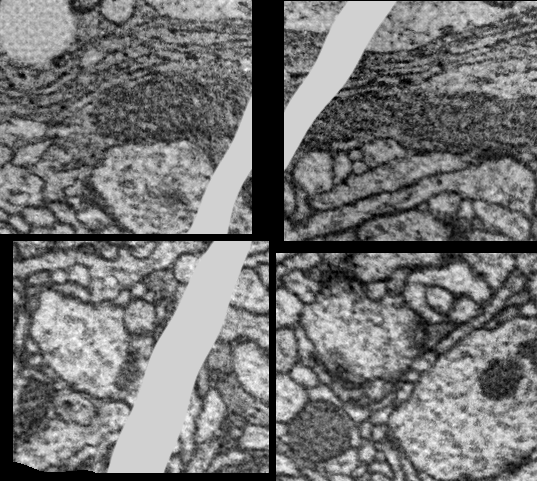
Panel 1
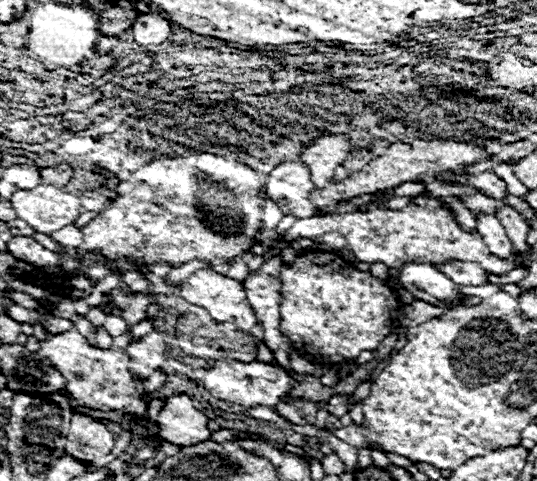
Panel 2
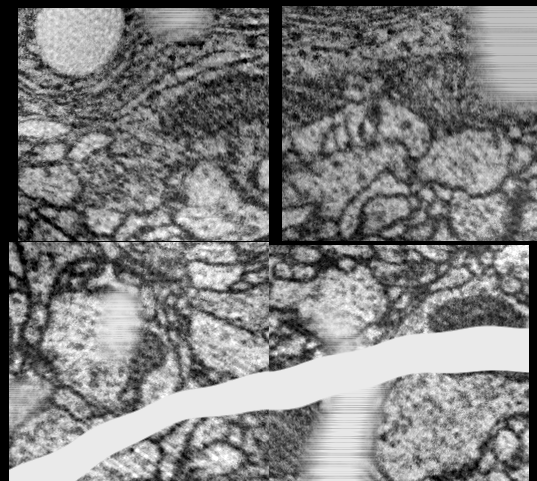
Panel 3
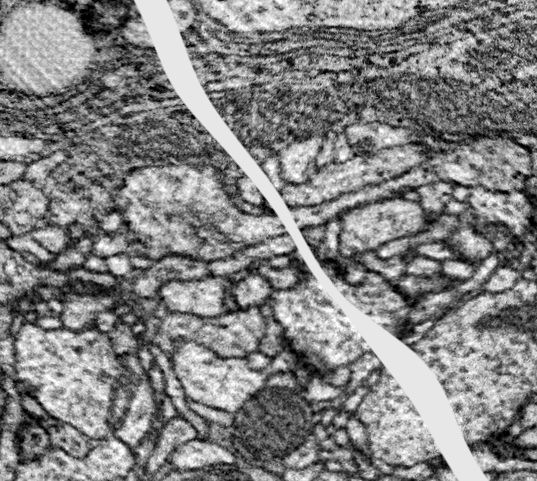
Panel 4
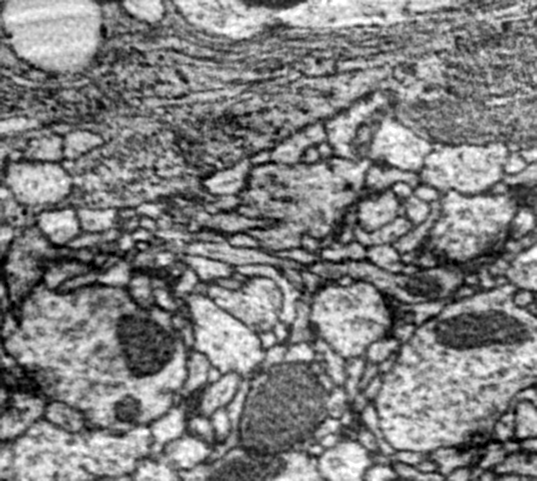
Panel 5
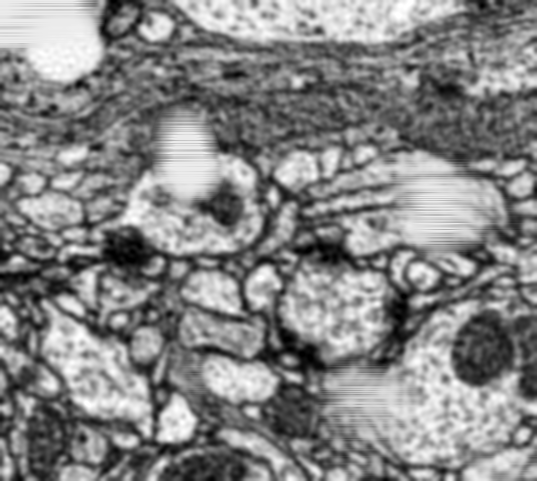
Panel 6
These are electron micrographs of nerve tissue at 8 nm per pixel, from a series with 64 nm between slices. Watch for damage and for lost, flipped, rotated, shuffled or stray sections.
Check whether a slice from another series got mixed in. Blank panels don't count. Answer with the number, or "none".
none

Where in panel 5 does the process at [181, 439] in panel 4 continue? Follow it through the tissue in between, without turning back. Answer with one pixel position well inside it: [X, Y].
[222, 393]

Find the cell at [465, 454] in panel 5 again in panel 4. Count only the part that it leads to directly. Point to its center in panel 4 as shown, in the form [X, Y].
[420, 473]

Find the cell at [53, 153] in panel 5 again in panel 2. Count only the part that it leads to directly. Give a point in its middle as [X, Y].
[21, 176]

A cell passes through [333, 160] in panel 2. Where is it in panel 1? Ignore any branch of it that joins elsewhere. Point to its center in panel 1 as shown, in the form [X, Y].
[342, 168]

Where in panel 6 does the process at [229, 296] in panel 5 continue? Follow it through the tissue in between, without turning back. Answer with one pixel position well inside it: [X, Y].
[196, 329]

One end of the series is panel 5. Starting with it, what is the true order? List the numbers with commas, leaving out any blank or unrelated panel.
5, 3, 4, 1, 6, 2

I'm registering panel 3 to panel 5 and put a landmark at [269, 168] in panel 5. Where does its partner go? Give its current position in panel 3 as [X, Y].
[290, 153]

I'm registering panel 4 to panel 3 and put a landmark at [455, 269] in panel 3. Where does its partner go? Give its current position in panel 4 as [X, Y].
[496, 273]

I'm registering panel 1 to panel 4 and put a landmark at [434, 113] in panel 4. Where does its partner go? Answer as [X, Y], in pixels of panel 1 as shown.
[448, 129]

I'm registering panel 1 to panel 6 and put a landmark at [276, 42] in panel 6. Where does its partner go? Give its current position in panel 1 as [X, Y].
[222, 21]

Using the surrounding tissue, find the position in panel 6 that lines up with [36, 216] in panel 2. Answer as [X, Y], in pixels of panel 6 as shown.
[40, 219]

